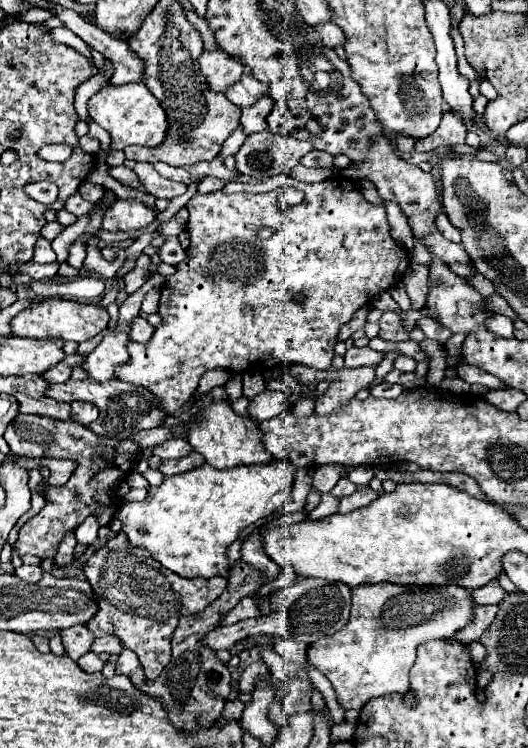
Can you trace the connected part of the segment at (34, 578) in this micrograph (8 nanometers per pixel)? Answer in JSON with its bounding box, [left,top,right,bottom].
[15,564,43,582]

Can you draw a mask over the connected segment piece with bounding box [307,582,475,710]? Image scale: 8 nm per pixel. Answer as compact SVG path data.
M371 584L351 590L351 618L337 634L325 636L307 648L307 660L323 672L337 692L345 710L361 710L379 694L403 694L405 706L415 706L409 696L409 668L415 662L419 644L435 638L453 638L457 630L471 622L473 602L469 592L457 584L449 586L397 586Z

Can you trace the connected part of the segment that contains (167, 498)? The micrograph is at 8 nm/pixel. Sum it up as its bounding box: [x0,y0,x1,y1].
[115,460,295,578]

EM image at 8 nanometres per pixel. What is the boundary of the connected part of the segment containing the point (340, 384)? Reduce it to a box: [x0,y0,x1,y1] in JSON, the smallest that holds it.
[315,366,375,414]

